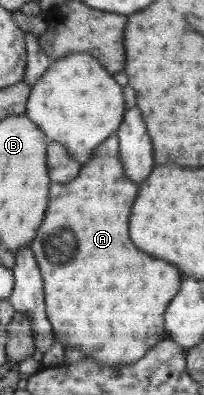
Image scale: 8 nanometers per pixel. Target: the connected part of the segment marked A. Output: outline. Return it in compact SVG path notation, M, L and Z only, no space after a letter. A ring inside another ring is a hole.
M113 133L96 148L92 158L82 166L77 179L71 179L71 183L63 185L60 183L50 185L45 217L35 232L35 239L30 243L44 281L46 316L55 333L55 341L61 342L65 349L67 347L79 349L85 357L89 356L103 366L133 363L167 337L163 315L168 303L181 288L184 279L177 266L169 265L163 259L155 259L139 251L129 241L127 235L129 211L133 201L137 199L137 193L139 185L125 177L119 157L118 140ZM65 231L71 231L71 235L77 239L77 255L75 255L75 245L63 243L67 251L63 251L63 255L57 255L55 253L57 243L45 241L49 237L63 235Z

